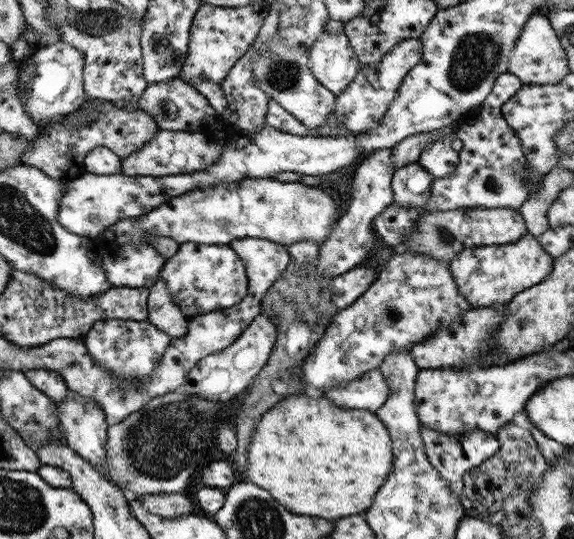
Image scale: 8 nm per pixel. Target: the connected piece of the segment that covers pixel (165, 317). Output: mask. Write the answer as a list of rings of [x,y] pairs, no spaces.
[[[159,277],[159,280],[149,287],[147,303],[148,320],[160,331],[172,338],[180,338],[186,334],[190,319],[173,303],[167,283],[162,278]]]

